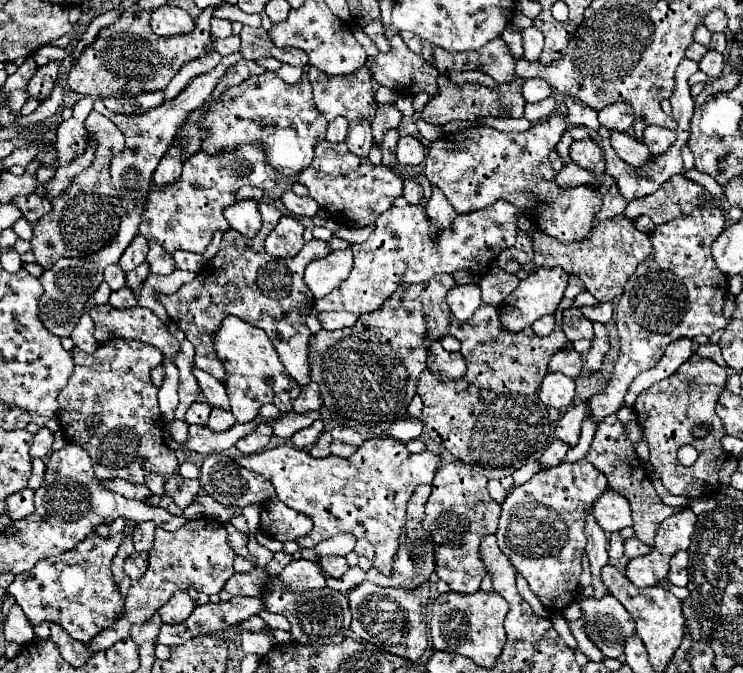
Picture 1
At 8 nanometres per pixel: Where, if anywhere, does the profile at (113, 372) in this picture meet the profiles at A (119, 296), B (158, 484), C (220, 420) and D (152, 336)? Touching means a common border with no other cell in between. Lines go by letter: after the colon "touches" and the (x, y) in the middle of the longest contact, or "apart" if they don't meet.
A: apart
B: touches (153, 473)
C: apart
D: touches (135, 340)

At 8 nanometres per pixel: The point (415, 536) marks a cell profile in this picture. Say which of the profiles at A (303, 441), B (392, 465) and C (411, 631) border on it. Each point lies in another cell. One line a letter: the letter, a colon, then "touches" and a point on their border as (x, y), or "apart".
A: apart
B: touches (404, 529)
C: touches (400, 586)

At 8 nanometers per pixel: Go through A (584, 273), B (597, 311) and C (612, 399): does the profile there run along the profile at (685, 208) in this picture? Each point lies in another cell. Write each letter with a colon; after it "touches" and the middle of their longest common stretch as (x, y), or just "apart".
A: touches (627, 217)
B: apart
C: touches (681, 216)

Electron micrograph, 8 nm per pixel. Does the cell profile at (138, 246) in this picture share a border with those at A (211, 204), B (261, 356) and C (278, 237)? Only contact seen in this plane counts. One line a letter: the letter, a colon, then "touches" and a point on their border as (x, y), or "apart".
A: touches (143, 236)
B: apart
C: apart

